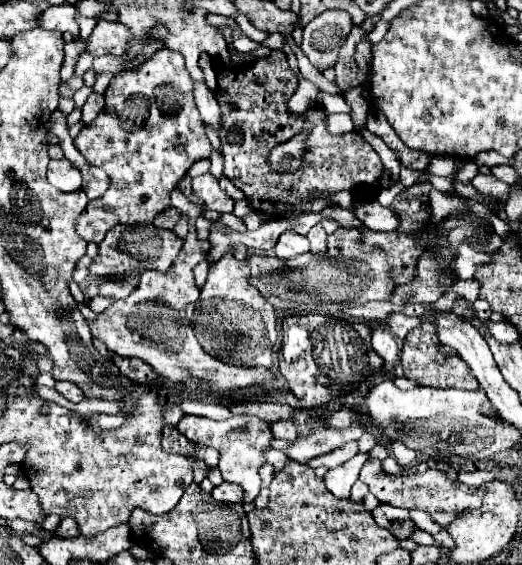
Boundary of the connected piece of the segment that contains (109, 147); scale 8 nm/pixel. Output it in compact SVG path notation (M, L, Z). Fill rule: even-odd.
M168 48L158 50L138 68L116 74L104 98L106 106L100 116L92 124L86 124L74 140L86 160L104 168L112 180L104 196L90 200L76 220L76 232L86 242L96 244L116 224L154 222L160 212L170 208L170 192L188 168L208 158L212 150L194 104L192 78L178 52Z

